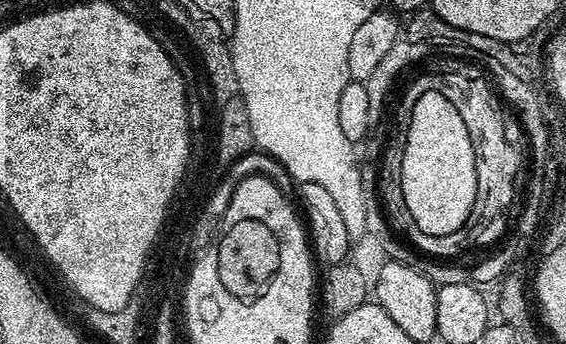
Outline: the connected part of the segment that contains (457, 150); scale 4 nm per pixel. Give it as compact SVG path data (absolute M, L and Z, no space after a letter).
M428 91L417 100L410 113L410 127L404 148L404 164L402 165L402 186L404 188L404 204L408 204L408 212L412 212L412 220L420 227L420 232L428 232L428 236L444 236L456 232L470 218L470 212L478 196L478 180L474 144L470 139L468 127L461 118L451 100L440 91Z

